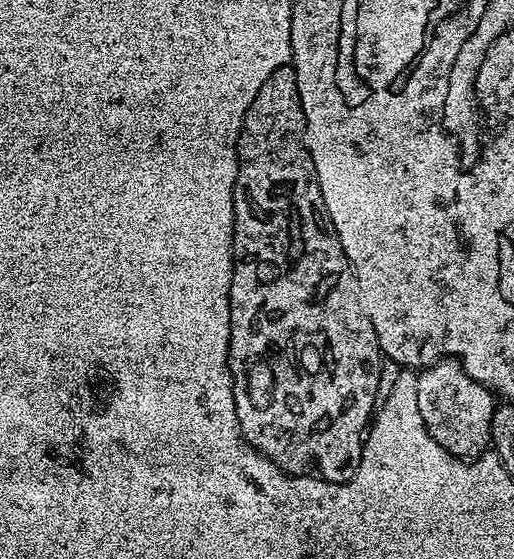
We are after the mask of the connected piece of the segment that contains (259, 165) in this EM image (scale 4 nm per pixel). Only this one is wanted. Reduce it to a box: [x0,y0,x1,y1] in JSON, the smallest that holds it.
[230,63,384,484]

